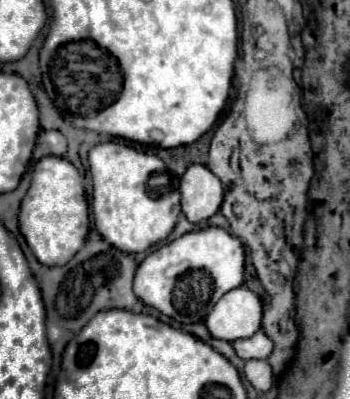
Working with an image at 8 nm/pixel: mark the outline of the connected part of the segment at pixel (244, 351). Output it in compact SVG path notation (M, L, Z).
M259 330L259 334L253 334L251 338L233 342L233 348L235 348L237 356L243 360L253 360L253 358L267 360L269 354L273 352L273 342L263 330Z

